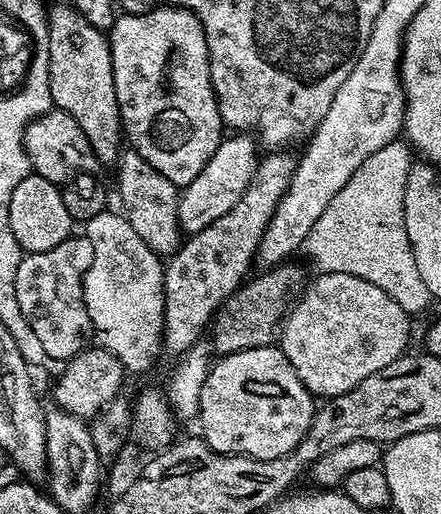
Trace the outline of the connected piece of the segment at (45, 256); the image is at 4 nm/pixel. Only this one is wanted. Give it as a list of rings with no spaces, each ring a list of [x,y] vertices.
[[[71,235],[50,251],[29,253],[20,258],[16,276],[18,307],[22,307],[22,315],[26,315],[26,323],[30,323],[34,335],[38,335],[46,355],[61,363],[82,352],[94,333],[83,295],[84,273],[91,261],[92,245],[84,235]]]

